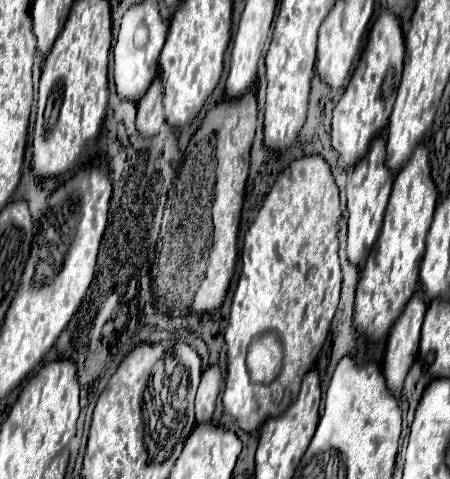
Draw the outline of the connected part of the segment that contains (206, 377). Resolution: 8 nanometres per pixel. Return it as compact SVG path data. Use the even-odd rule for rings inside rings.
M208 366L202 372L202 380L196 392L196 422L210 422L212 414L214 414L214 406L216 406L216 398L220 394L220 382L222 382L222 374L218 366Z

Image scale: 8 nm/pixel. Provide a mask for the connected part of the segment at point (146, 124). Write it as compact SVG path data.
M154 78L148 92L136 102L138 114L136 114L136 128L140 136L148 138L158 134L164 120L164 108L162 108L162 84L160 78Z

